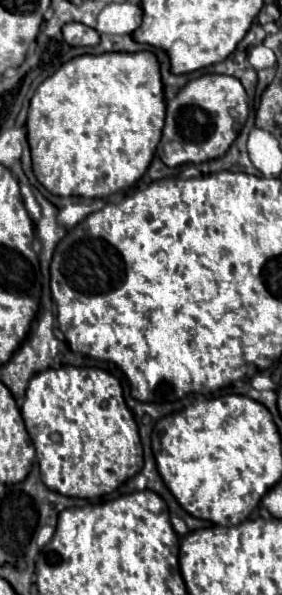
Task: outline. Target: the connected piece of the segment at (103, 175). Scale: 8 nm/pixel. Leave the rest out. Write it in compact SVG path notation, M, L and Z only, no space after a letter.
M140 51L140 53L104 53L104 55L80 55L68 63L64 63L52 77L48 77L34 93L28 109L28 121L26 121L26 131L28 131L28 143L30 143L30 153L32 153L32 169L36 179L52 193L60 197L88 197L88 199L104 199L108 195L114 195L118 191L130 189L148 169L156 145L160 141L162 133L162 117L164 117L166 105L164 105L164 95L162 95L162 81L160 81L160 65L154 53L150 51Z

